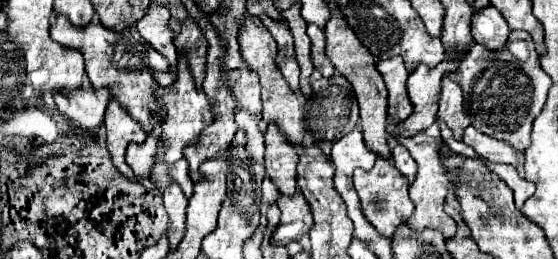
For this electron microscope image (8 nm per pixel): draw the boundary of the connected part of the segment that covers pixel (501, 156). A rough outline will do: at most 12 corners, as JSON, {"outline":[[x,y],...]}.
{"outline":[[474,126],[464,130],[466,146],[478,156],[510,164],[524,176],[524,154],[496,142]]}

